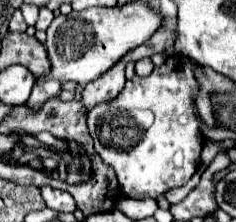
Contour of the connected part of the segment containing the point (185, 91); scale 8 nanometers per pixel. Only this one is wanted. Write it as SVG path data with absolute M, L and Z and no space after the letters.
M171 56L163 66L157 66L149 76L133 76L125 88L111 102L93 106L87 112L89 134L95 142L95 150L107 166L113 168L119 190L127 198L157 198L171 188L183 186L195 174L195 160L203 150L203 136L199 120L193 114L193 98L199 92L199 84L193 76L193 64L185 56Z

